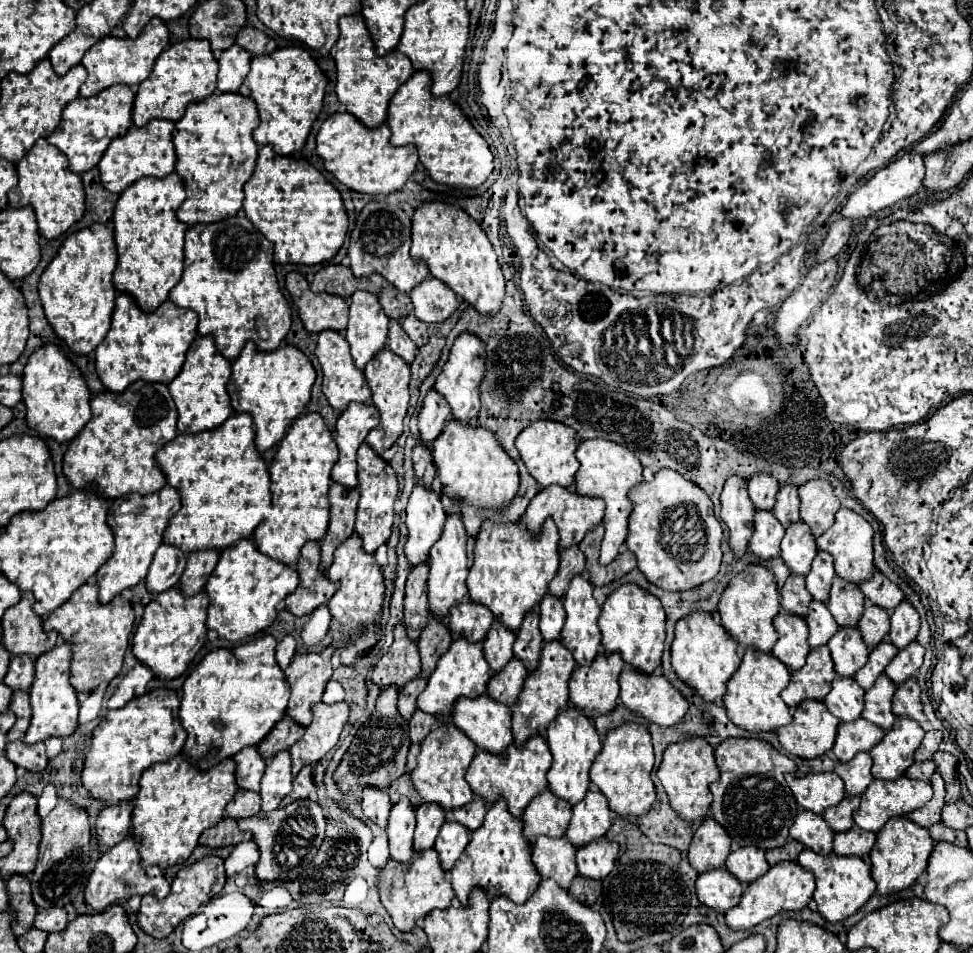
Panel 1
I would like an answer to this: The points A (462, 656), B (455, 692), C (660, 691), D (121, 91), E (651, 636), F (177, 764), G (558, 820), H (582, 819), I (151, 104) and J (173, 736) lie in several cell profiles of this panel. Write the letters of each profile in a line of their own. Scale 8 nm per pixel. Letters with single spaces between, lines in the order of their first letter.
A B
C
D
E
F
G
H
I
J

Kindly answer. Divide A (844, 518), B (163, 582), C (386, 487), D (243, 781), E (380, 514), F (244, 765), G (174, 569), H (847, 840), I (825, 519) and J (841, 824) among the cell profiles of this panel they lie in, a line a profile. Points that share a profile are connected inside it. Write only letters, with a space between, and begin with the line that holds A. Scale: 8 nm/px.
A
B G
C E
D F
H
I
J

